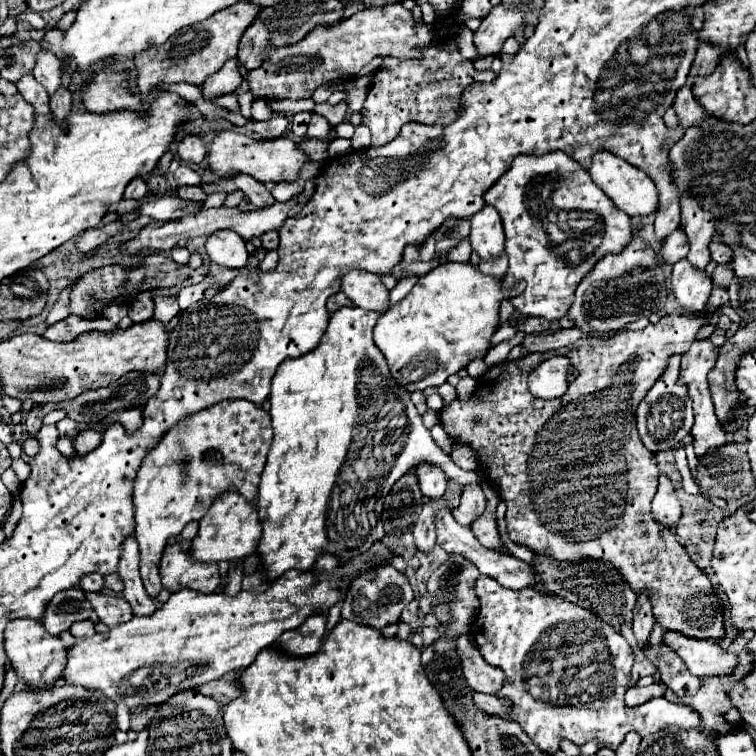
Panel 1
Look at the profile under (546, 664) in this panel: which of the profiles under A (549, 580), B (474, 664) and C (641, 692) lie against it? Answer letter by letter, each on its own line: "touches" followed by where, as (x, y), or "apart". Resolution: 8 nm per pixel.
A: touches (583, 607)
B: touches (488, 662)
C: touches (641, 703)

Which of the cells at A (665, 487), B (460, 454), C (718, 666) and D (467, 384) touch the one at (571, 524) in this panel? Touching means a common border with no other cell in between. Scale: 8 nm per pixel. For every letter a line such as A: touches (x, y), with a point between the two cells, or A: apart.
A: touches (651, 506)
B: touches (469, 450)
C: touches (690, 636)
D: touches (471, 395)

